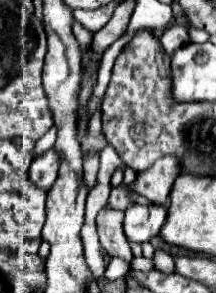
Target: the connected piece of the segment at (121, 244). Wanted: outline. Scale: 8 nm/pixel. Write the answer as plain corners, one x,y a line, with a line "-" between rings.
101,210
97,214
97,232
99,232
101,246
109,256
119,256
131,262
133,254
131,254
129,240
125,238
121,222
123,222
121,210

